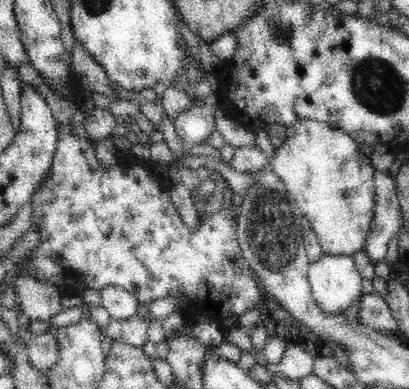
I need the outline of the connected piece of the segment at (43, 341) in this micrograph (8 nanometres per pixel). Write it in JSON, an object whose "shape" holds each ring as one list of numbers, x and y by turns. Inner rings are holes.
{"shape":[[53,330,33,333,25,348,29,362,42,372,49,370,57,362,59,345]]}

